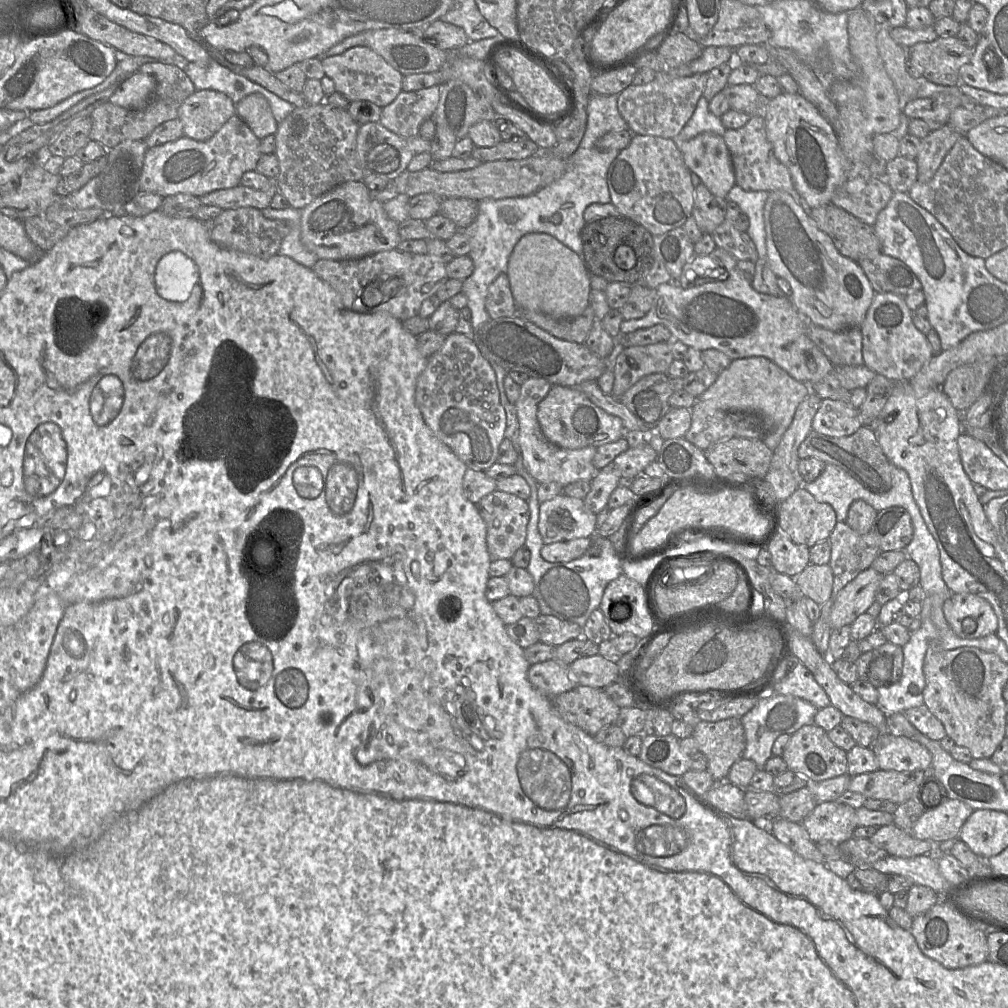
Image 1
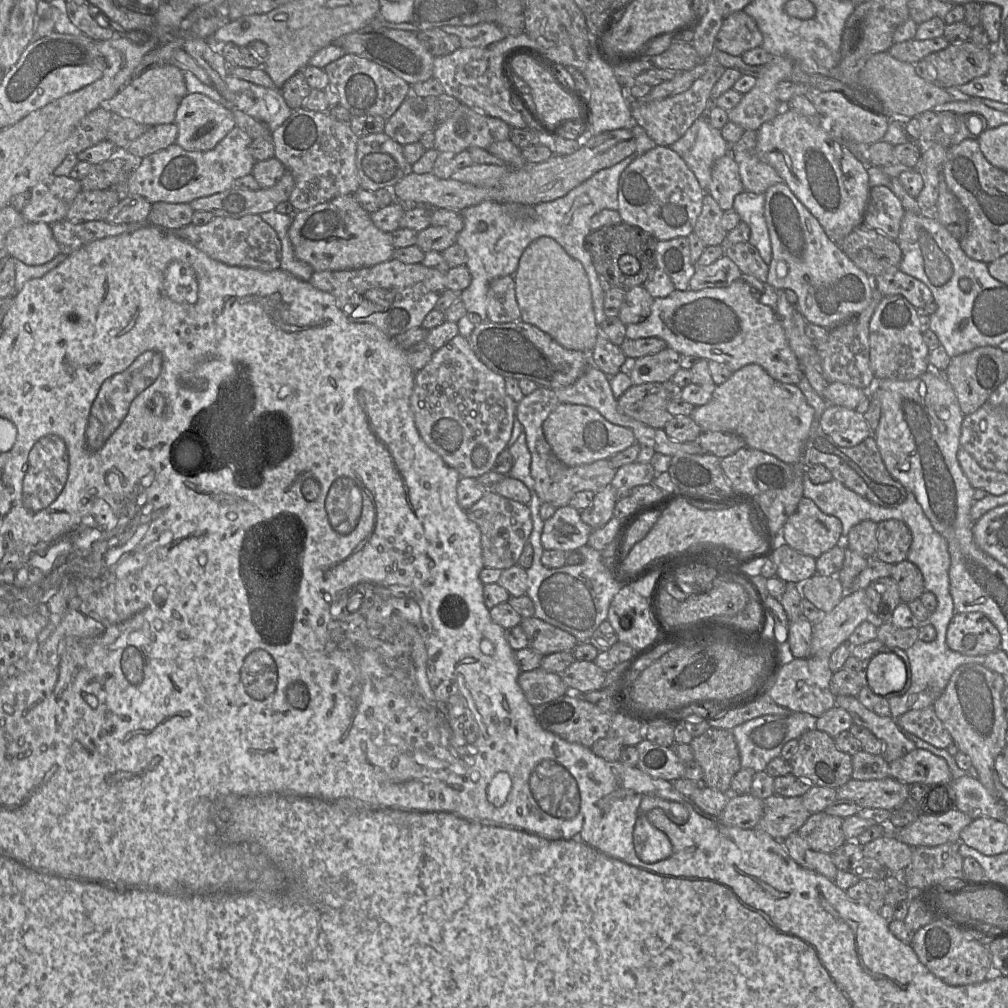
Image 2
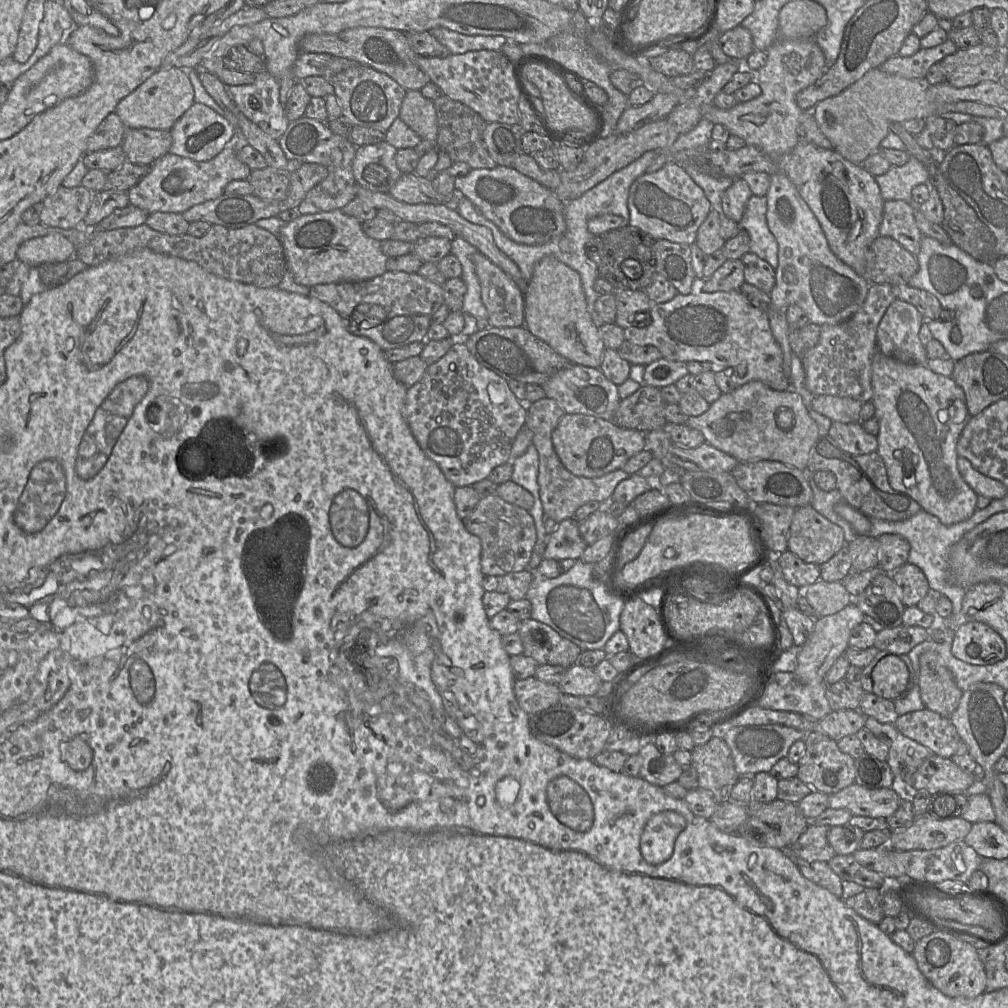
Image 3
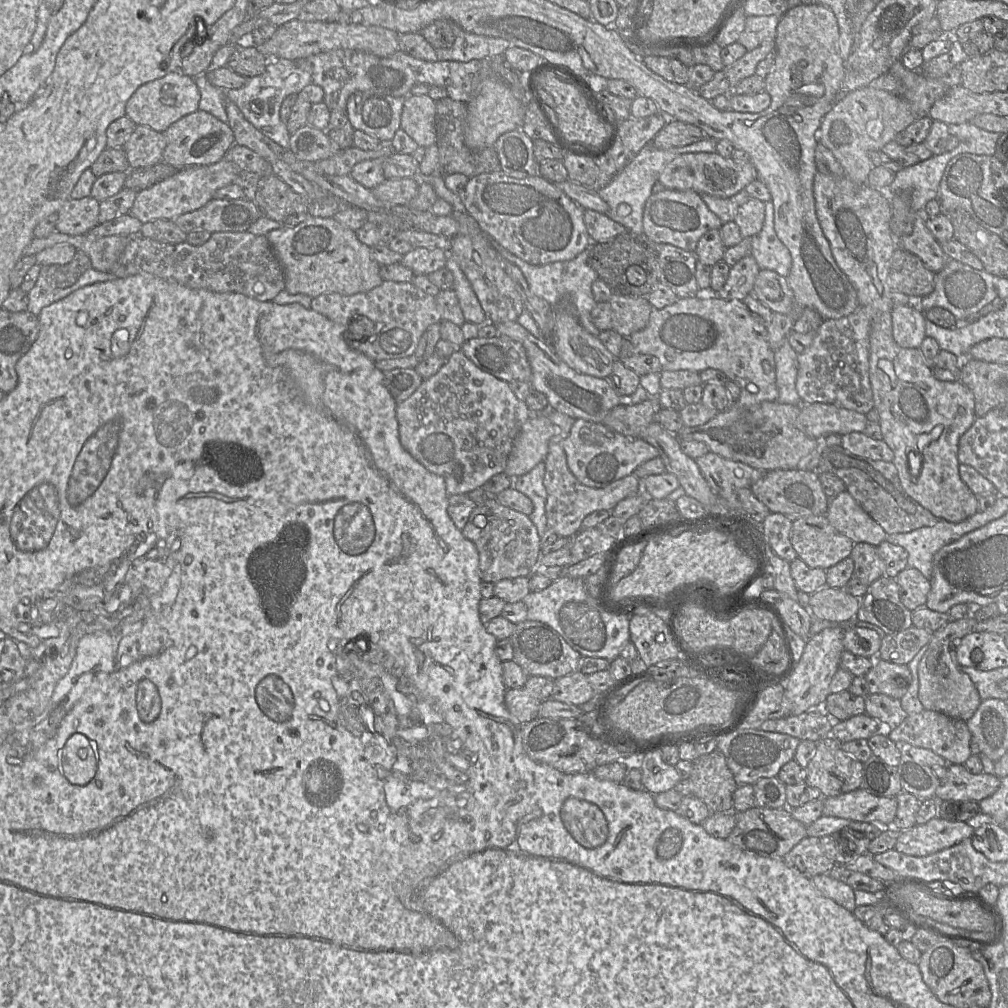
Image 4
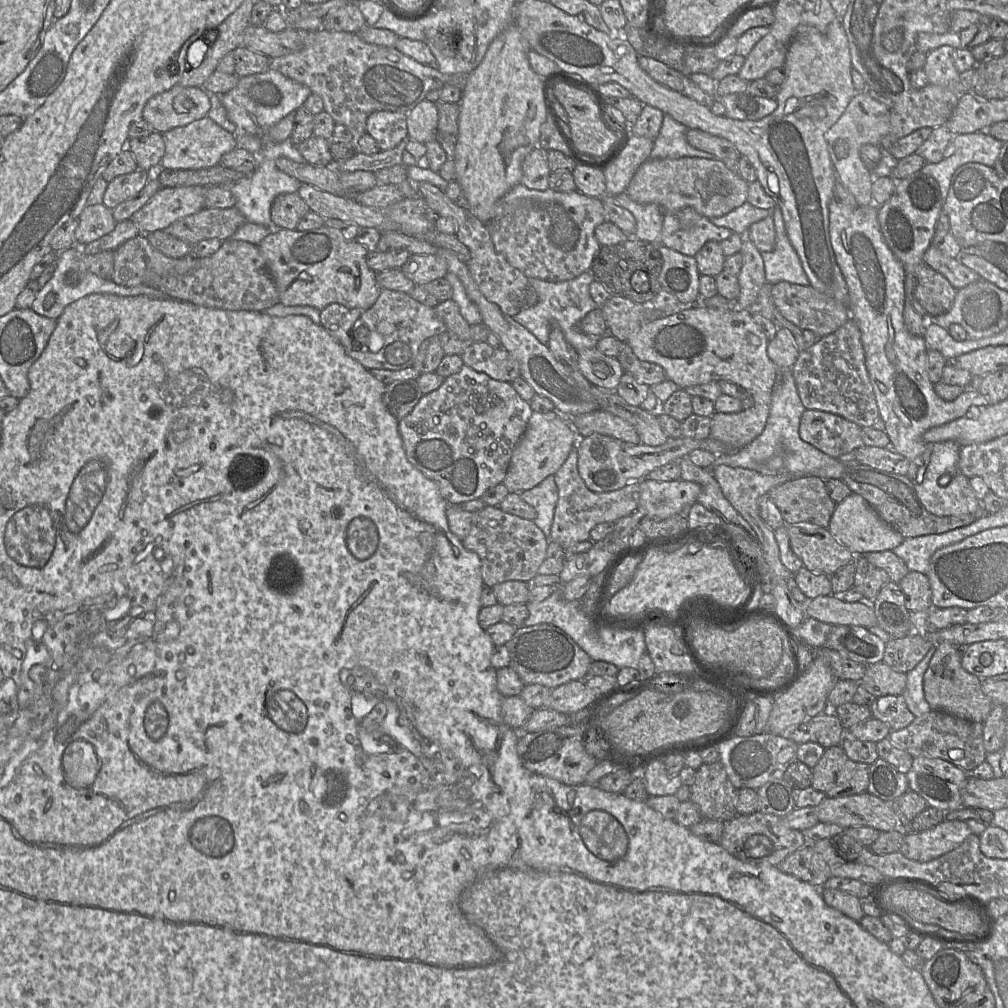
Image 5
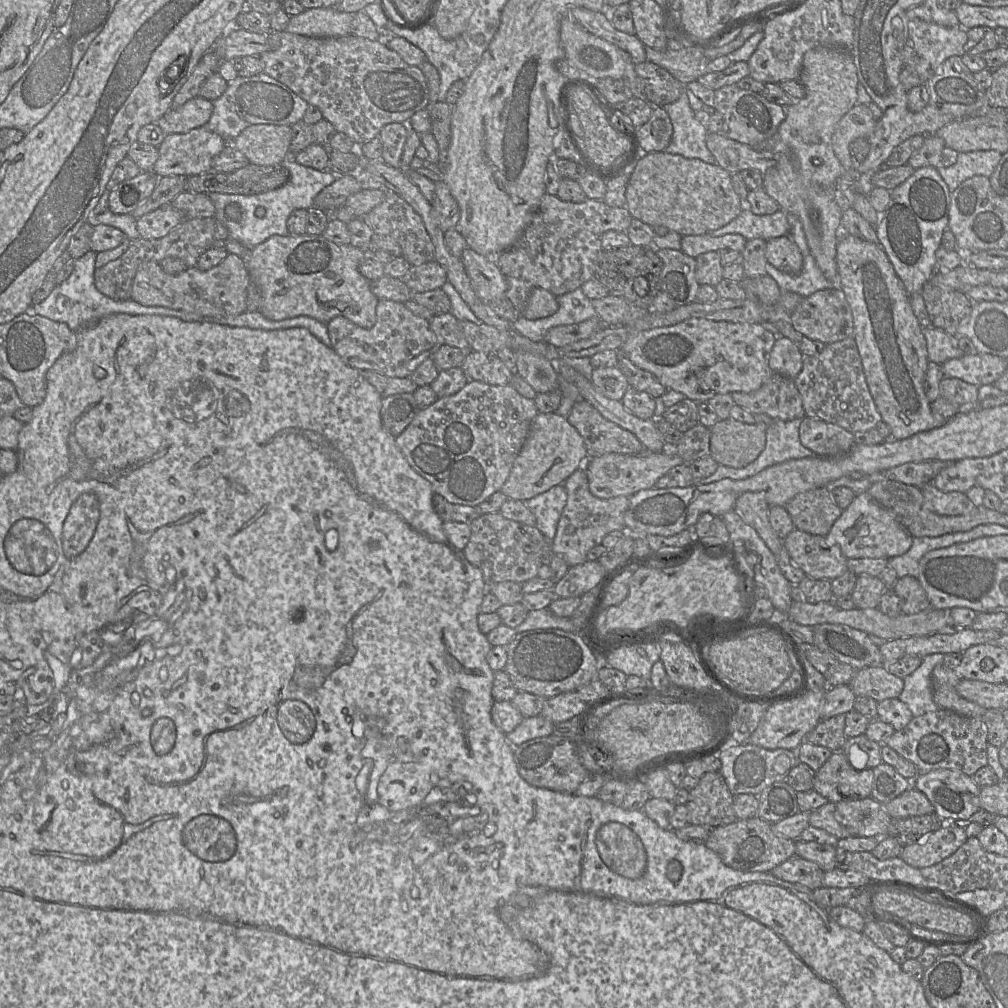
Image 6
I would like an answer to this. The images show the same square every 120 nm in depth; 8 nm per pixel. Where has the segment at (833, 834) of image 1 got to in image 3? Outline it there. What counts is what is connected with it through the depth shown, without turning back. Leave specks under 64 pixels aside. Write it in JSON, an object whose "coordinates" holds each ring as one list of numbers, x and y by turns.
{"coordinates":[[809,824,785,851,794,860,829,862,836,855,828,842,829,829,828,826]]}

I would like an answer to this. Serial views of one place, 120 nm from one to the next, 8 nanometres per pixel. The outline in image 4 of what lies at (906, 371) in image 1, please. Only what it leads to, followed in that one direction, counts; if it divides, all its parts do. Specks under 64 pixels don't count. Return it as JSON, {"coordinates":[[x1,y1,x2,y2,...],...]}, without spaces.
{"coordinates":[[911,305,894,306,891,312,892,334,902,348,920,349,925,333,925,316]]}

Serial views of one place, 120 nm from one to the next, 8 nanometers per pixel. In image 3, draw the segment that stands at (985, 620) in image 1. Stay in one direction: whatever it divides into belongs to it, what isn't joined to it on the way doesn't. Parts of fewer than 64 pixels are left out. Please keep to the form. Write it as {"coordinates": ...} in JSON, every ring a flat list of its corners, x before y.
{"coordinates":[[971,621,953,635,952,654,969,664,991,665,1007,657,1004,639,989,625]]}

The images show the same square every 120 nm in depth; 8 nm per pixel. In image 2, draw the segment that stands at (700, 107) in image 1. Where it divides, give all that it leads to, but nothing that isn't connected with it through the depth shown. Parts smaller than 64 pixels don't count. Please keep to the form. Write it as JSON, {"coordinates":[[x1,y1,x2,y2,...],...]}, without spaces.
{"coordinates":[[704,117,696,119,685,134,669,147,685,161,705,193,709,190,715,161,730,152,730,144,723,139,721,131,712,127]]}

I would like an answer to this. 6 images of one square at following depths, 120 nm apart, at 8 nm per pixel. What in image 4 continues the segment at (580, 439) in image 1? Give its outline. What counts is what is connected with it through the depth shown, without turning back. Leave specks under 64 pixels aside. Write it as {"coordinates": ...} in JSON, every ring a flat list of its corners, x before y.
{"coordinates":[[576,419,569,435,562,441,567,465,571,473,583,485,604,487,631,475,642,463,658,457,658,450,640,437,625,437,602,423]]}

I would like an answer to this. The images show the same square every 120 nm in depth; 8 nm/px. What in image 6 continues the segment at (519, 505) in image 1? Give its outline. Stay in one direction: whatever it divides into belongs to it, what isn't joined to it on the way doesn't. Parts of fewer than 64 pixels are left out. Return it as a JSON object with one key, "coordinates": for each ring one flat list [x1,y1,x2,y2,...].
{"coordinates":[[495,512,482,514,470,523,470,539,463,554,482,571,484,582,491,586,504,581,523,583,536,577,549,549,550,542,536,526,507,519]]}

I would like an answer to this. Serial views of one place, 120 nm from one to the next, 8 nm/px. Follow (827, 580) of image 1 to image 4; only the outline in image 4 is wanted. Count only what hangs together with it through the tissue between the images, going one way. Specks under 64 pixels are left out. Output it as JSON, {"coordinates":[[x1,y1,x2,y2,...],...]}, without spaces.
{"coordinates":[[825,586,810,594,809,606,815,617,847,625,856,622,862,597,854,597,840,588]]}

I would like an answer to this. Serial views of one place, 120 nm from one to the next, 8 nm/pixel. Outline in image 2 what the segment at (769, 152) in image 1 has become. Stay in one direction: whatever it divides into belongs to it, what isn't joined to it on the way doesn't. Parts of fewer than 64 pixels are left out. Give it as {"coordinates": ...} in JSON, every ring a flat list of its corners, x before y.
{"coordinates":[[746,130,736,143,730,145,730,152,738,166,744,191,764,194,770,186,784,181,773,167,758,158,756,142,757,132]]}

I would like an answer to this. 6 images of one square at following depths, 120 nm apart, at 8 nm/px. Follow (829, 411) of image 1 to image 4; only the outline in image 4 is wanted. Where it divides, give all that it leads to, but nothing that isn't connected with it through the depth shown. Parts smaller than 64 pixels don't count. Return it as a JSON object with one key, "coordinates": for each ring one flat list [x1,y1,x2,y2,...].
{"coordinates":[[852,432,840,438,840,446,857,456,870,459,892,462,893,451,883,440,873,440,863,432]]}

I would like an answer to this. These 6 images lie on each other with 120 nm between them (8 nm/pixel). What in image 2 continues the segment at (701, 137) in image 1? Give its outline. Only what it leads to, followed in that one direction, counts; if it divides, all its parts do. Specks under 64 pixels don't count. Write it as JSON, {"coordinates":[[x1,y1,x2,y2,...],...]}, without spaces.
{"coordinates":[[728,152,715,161,708,192,725,212,733,209,735,196,743,191,738,166,732,153]]}

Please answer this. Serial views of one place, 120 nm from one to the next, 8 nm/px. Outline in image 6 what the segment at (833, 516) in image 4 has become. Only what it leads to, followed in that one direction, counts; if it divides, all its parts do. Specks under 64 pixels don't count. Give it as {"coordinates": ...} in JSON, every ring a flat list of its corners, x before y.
{"coordinates":[[867,492,856,495,825,538,828,544,839,546,848,559,899,556,910,549,914,539,892,513,878,504]]}

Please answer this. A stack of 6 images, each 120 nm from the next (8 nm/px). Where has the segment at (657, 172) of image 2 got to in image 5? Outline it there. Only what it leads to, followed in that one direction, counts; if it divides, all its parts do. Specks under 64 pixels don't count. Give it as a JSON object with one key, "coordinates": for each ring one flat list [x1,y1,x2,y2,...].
{"coordinates":[[687,207,674,214,664,213,660,243,695,258,706,242,721,242,732,233,731,229,716,226,707,217]]}

